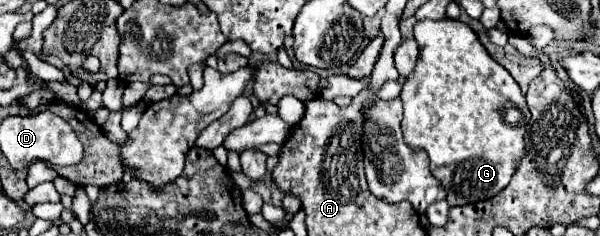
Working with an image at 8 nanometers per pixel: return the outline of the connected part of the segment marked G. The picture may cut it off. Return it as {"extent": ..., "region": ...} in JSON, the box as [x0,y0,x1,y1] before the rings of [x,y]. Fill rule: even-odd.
{"extent":[400,19,530,207],"region":[[[454,19],[418,21],[414,25],[414,37],[420,47],[420,57],[400,91],[404,141],[410,149],[424,149],[428,153],[430,171],[442,181],[450,207],[490,199],[510,183],[518,161],[524,157],[524,121],[510,125],[504,119],[510,107],[520,109],[522,117],[530,117],[524,95],[512,75],[488,55],[476,33],[466,23]]]}

